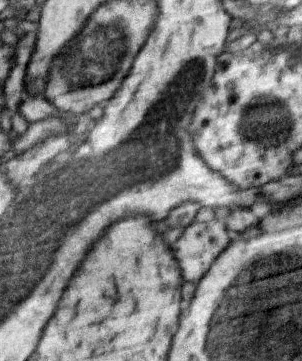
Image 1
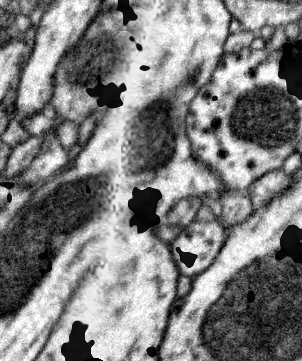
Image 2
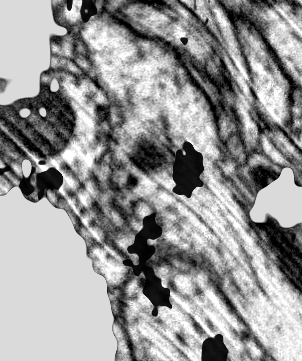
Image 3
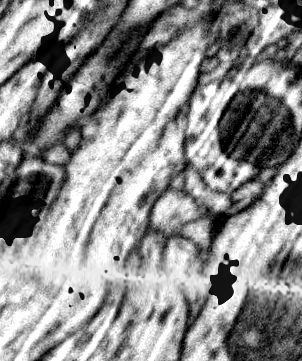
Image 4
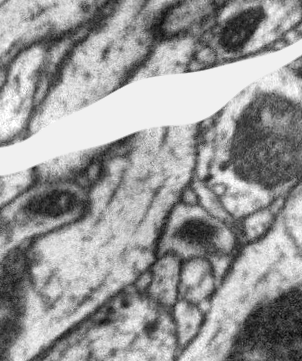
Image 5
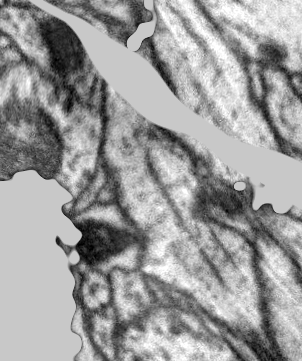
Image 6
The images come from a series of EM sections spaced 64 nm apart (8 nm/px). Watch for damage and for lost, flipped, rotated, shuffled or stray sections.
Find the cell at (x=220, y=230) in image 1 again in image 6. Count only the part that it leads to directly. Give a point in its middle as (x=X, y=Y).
(x=95, y=290)

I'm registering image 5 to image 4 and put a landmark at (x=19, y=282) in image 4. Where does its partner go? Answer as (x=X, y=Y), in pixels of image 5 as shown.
(x=10, y=290)

